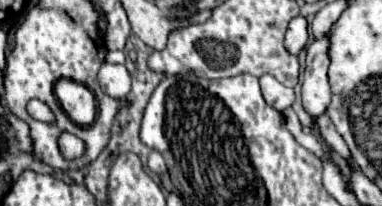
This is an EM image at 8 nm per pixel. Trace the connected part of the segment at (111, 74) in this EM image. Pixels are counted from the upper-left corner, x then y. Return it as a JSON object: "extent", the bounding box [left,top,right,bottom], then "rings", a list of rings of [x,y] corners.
{"extent":[98,64,130,98],"rings":[[[102,64],[98,82],[102,90],[112,98],[124,98],[130,92],[130,74],[122,64]]]}

